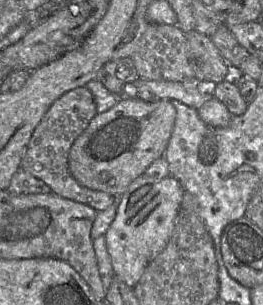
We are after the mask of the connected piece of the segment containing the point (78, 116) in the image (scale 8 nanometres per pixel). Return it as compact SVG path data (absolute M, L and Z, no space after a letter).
M86 86L64 93L48 109L35 128L21 162L21 168L50 187L51 192L65 199L86 204L100 212L112 206L116 197L79 184L69 170L68 157L72 144L97 115L94 96Z

